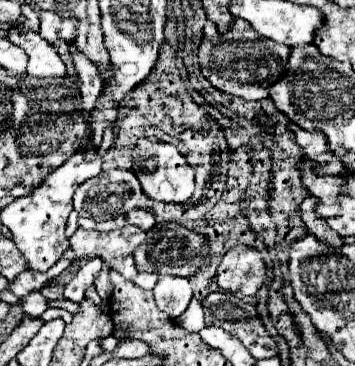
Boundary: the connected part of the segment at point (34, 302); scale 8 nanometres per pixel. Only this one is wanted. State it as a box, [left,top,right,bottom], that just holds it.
[20,291,46,317]

